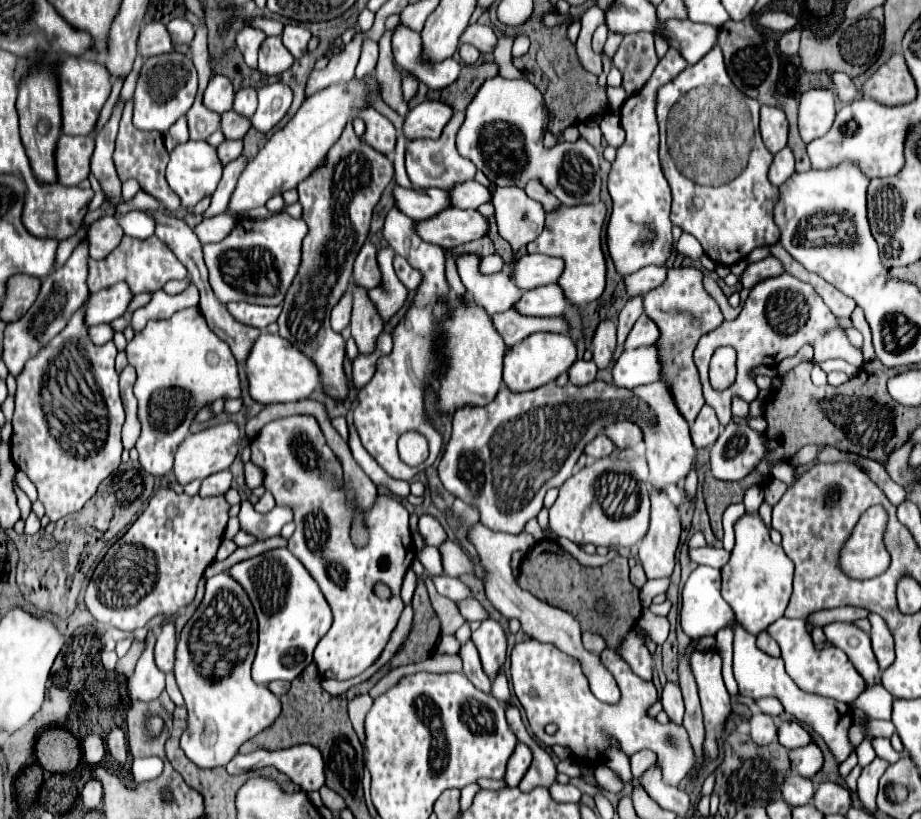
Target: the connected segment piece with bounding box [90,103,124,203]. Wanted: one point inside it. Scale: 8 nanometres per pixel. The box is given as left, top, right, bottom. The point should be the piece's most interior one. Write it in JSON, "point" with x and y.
{"point":[101,164]}

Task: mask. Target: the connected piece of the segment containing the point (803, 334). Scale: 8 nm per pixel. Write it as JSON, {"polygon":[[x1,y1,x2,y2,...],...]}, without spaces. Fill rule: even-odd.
{"polygon":[[782,273,772,279,764,279,762,283,756,283,750,289,746,303,734,321,724,321,716,331,702,335,702,339,698,341,698,347,694,351,694,363,700,371,704,399,716,411,722,427,726,427,726,423,730,423,730,419,732,419,730,403,734,397,740,397,746,403,752,403,758,397,758,387,756,387,754,379,750,377,750,369,756,365,776,367,782,359,794,355,802,345,814,347,816,361,844,359,856,367,860,367,864,363,862,351,850,345,838,319,832,315,832,311,826,307,826,303,818,295,814,295,814,289,810,285,806,285,800,279,794,279,788,273],[722,345,730,345,736,349,738,375,736,375,736,381,732,387,728,387,724,391,714,391,708,381,708,363,710,363,712,353]]}

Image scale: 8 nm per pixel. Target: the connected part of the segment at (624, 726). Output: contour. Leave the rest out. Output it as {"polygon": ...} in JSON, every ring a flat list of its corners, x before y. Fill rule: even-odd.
{"polygon":[[526,639,512,649,510,655,510,677,514,685,514,693,520,705,526,709,528,723,534,735,544,745,566,745,572,749,578,763,596,767,602,763,604,747,608,745,610,737,620,741,620,747,626,755,638,753,642,749,650,749,658,755,658,765,664,771,664,781,670,785,678,785,688,769,694,765,694,751,688,743,686,729,682,725,660,725,654,717,646,715,650,707,650,695,658,695,652,681,644,681,630,671,630,667,618,657,614,649,604,649,600,655,606,669,614,675,622,699,618,705,604,705,598,701,592,691,586,691,586,677,582,673,580,663,574,657,564,655,550,643,540,643,534,639],[620,707,634,707,634,709,620,709],[556,723,558,733,546,735,544,725]]}

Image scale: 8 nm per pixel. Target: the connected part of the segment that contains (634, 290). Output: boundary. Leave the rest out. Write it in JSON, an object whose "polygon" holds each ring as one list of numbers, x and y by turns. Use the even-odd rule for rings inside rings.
{"polygon":[[650,265,650,267,644,267,632,275,628,275,624,279,624,285,626,285,626,295,628,297,636,297,636,295,642,295,642,293,648,293,650,289,662,285,666,279,666,267,656,267,656,265]]}

